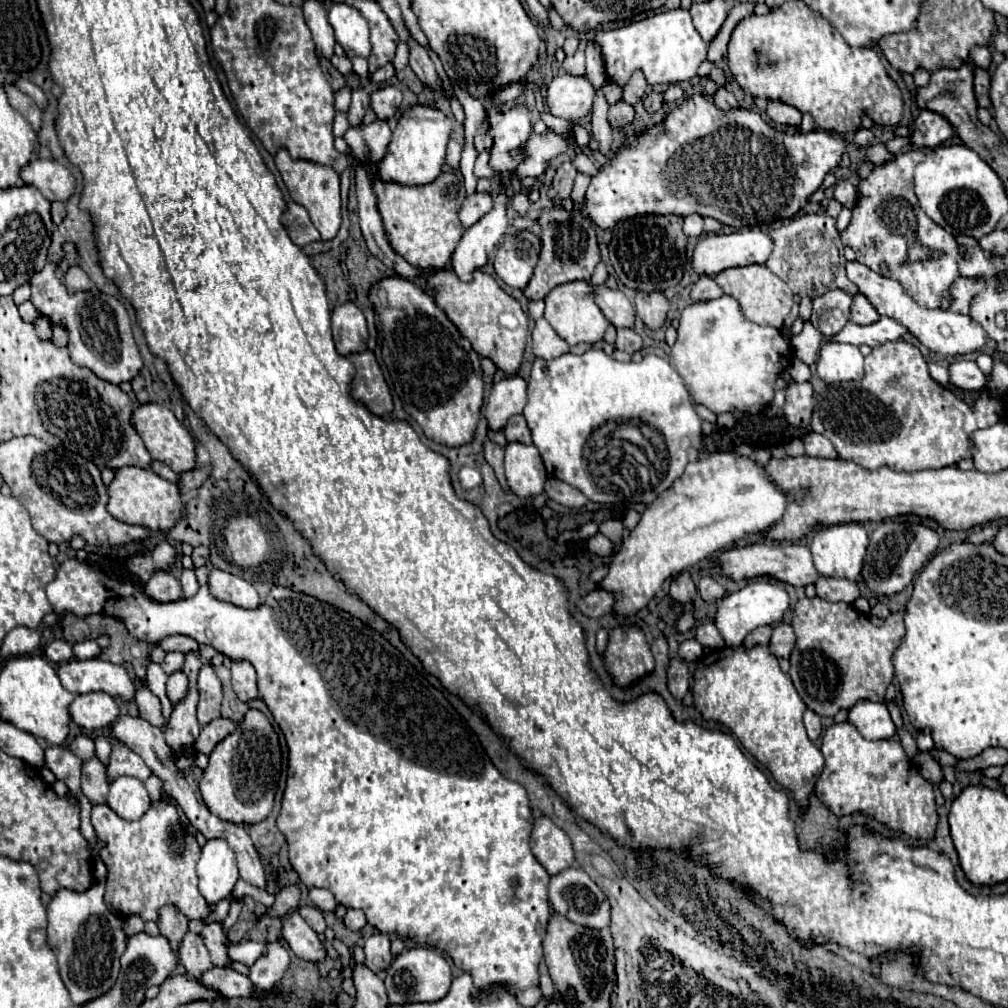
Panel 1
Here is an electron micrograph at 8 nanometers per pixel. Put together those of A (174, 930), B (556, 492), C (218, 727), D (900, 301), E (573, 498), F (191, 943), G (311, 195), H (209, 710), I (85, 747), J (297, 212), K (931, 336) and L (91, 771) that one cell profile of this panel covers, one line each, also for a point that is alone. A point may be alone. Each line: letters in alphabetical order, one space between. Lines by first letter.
A
B E
C
D K
F
G
H
I
J
L

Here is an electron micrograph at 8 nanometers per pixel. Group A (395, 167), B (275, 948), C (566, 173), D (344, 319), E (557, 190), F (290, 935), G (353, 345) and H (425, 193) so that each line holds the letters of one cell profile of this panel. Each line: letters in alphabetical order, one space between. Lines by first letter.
A
B
C E
D G
F
H

